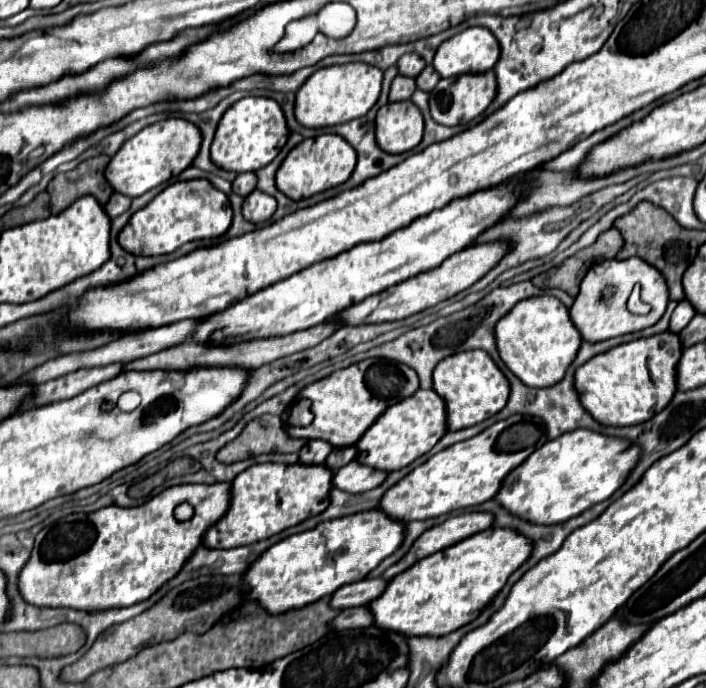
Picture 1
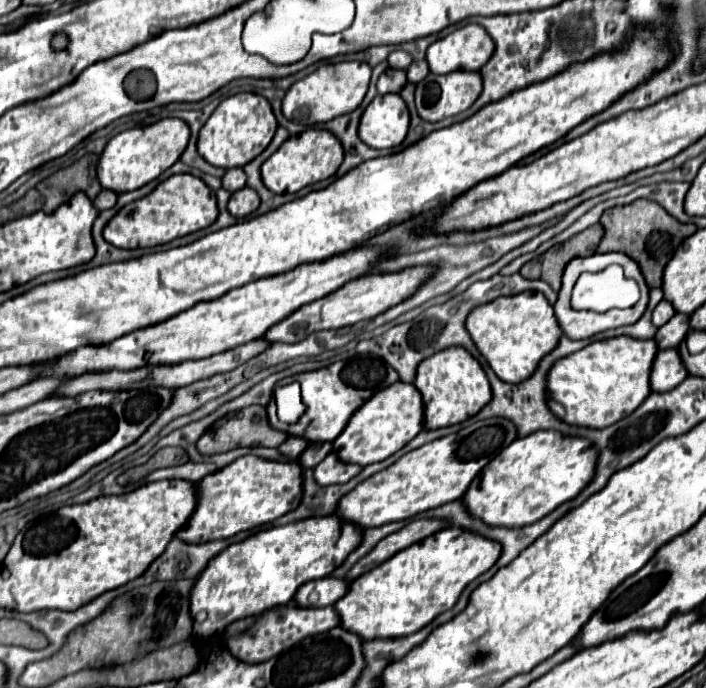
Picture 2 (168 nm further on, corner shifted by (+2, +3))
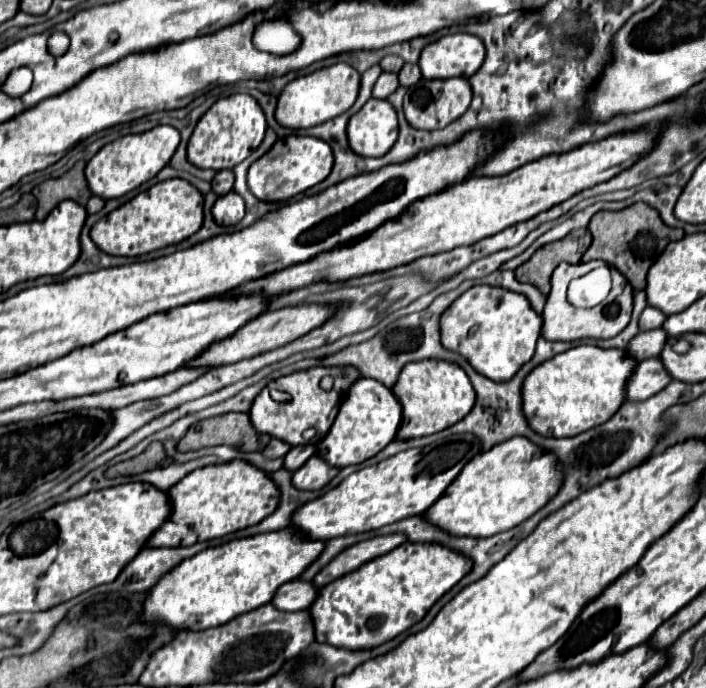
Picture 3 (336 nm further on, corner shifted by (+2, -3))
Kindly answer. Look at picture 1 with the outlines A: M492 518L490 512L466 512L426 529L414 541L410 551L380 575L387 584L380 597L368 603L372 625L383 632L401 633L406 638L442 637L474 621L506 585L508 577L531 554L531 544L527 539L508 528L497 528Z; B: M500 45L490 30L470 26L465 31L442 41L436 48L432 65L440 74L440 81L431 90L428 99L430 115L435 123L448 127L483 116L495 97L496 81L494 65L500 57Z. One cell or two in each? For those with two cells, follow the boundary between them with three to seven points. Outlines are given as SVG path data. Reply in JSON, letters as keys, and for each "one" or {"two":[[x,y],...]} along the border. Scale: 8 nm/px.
{"A":{"two":[[494,525],[471,533],[452,544],[431,552],[387,581]]},"B":{"two":[[492,70],[465,72],[441,78]]}}

